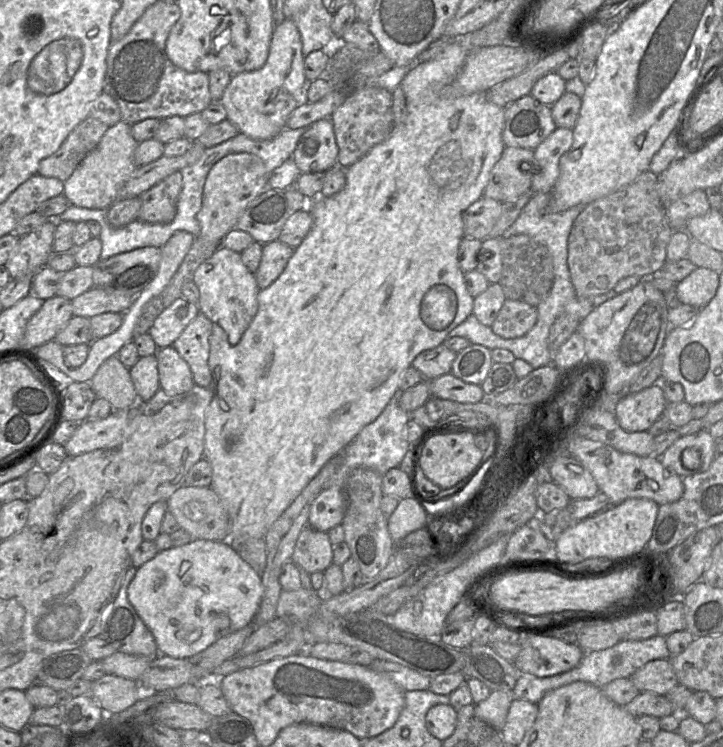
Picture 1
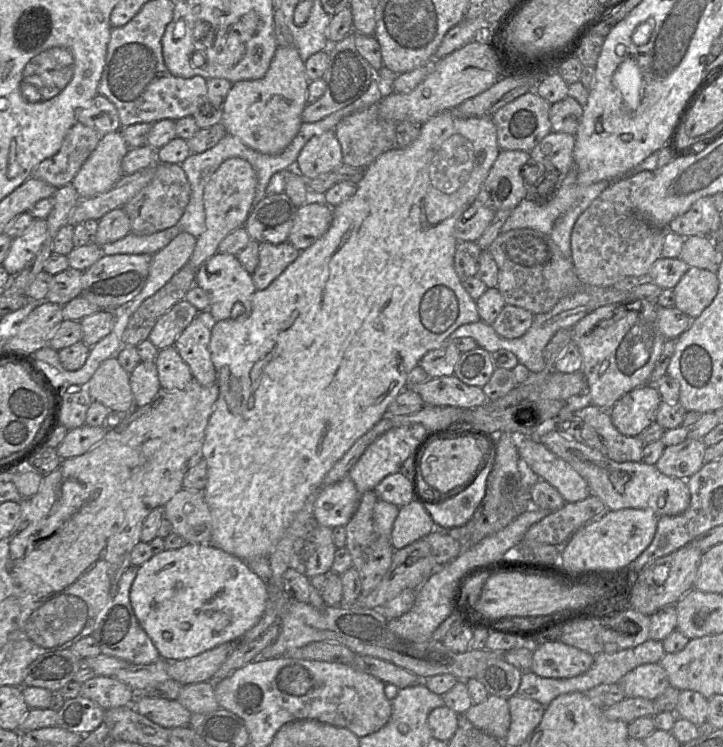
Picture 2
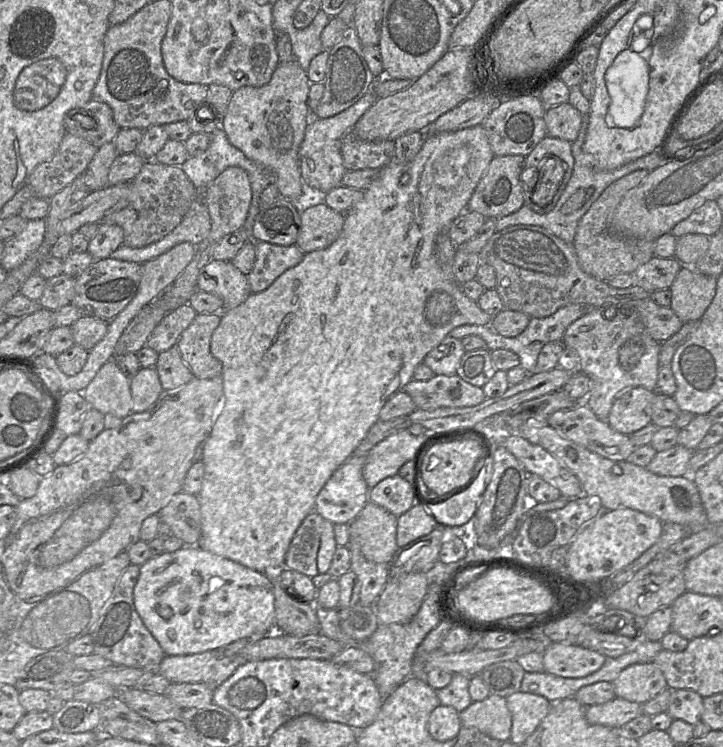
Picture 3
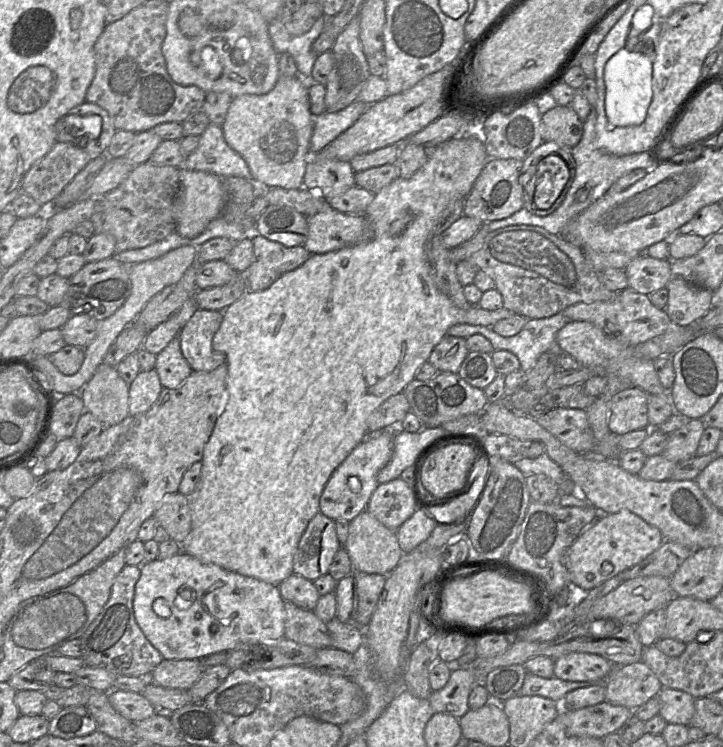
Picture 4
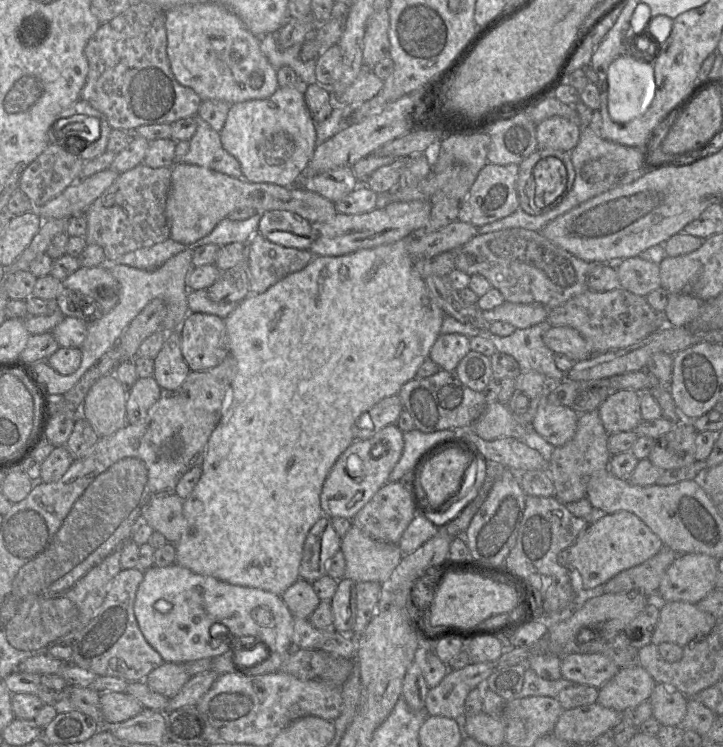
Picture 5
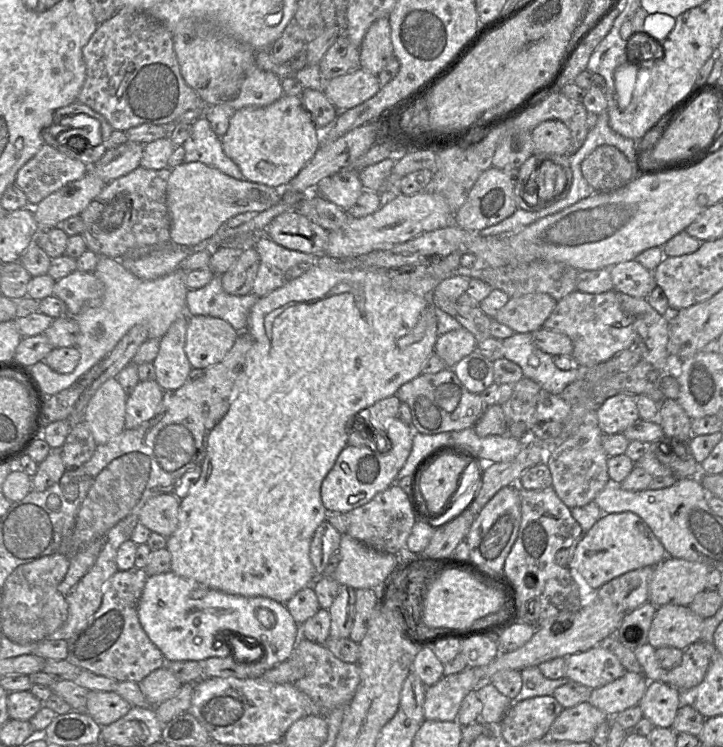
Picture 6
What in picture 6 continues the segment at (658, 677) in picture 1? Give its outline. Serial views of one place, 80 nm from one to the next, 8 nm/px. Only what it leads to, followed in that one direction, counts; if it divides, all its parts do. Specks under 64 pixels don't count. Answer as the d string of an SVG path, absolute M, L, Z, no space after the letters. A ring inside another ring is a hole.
M628 672L622 677L591 691L588 702L613 717L637 706L646 692L649 681L643 673Z

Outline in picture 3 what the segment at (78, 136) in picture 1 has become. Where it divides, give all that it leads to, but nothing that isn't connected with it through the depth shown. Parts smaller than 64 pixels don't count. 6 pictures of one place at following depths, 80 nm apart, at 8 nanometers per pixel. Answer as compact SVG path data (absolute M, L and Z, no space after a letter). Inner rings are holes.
M66 132L56 154L35 167L27 185L34 196L49 200L85 172L97 150L86 139Z

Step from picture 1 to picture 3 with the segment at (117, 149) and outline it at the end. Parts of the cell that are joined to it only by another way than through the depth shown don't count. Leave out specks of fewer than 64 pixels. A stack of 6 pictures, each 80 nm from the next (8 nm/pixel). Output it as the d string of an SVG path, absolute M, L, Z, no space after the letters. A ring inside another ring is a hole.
M113 142L106 143L98 148L93 159L84 172L85 184L90 192L108 186L108 173L114 160L119 156Z

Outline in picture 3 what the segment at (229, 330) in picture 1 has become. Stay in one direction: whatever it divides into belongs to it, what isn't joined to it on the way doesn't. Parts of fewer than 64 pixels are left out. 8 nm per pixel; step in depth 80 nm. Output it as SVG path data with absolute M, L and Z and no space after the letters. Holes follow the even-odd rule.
M211 260L200 271L197 289L215 294L223 301L223 310L230 310L251 294L247 275L231 261Z

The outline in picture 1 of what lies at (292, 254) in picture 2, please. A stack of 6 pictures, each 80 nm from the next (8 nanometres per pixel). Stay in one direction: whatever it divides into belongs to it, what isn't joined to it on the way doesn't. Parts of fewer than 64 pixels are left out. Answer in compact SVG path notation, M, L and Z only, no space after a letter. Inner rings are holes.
M279 240L263 245L262 257L255 278L260 289L270 286L283 272L294 249Z

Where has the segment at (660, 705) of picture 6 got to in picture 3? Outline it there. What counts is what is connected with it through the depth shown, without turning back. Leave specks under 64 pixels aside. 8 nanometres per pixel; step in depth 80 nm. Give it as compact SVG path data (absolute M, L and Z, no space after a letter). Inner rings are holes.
M671 689L667 713L674 719L683 720L691 725L701 721L703 697L692 690Z

